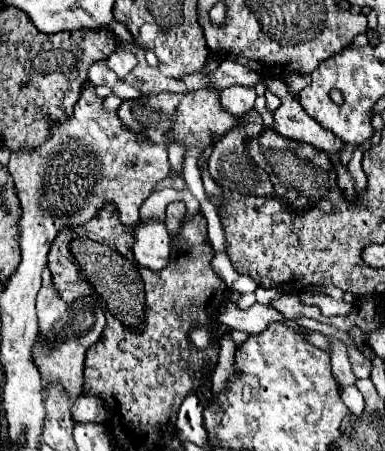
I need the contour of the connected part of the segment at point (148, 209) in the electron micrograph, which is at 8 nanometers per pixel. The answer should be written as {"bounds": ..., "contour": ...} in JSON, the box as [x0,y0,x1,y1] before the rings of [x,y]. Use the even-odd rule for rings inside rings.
{"bounds":[138,188,200,224],"contour":[[[164,188],[155,191],[145,200],[140,208],[140,218],[138,224],[147,222],[151,218],[163,220],[165,222],[165,211],[168,204],[174,201],[185,203],[187,216],[191,217],[200,211],[200,204],[188,189],[176,190],[174,188]]]}

